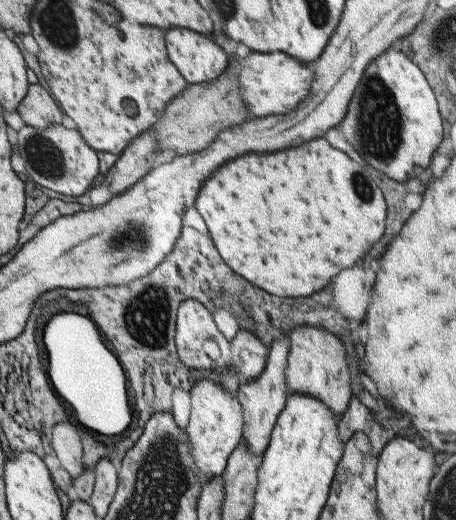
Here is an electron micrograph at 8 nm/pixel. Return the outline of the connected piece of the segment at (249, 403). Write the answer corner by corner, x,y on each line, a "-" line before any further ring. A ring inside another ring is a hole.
279,336
269,347
265,370
255,379
242,381
236,384
235,393
237,402
241,406
243,419
242,442
248,446
250,452
259,456
266,448
270,439
271,429
279,413
285,407
285,400
289,391
285,384
285,367
290,349
289,337

